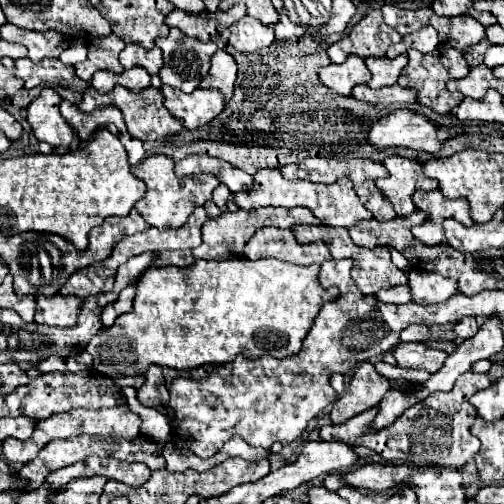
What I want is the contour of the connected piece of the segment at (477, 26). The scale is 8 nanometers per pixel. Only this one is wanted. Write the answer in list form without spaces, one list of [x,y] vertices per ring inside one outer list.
[[[428,12],[426,24],[432,24],[434,28],[438,28],[442,42],[446,42],[448,46],[460,52],[466,52],[472,44],[484,38],[482,24],[468,14],[456,16],[456,18],[438,18],[434,12]]]

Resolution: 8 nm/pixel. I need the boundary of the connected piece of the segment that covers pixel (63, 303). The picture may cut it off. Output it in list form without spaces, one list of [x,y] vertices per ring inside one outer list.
[[[40,296],[36,298],[36,316],[34,322],[46,326],[72,326],[76,322],[76,310],[80,310],[80,298],[76,296]]]

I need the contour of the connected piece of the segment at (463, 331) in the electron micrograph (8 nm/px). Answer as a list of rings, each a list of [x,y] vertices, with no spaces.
[[[464,318],[462,322],[456,322],[454,324],[454,334],[460,336],[460,338],[472,338],[472,334],[478,330],[478,324],[476,324],[476,318]]]

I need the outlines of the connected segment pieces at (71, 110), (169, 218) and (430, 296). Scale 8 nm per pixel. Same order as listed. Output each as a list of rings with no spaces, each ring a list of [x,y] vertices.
[[[62,100],[60,110],[62,110],[62,116],[66,118],[66,122],[72,124],[74,130],[78,130],[80,140],[90,140],[98,128],[108,126],[108,124],[114,124],[120,132],[126,132],[122,114],[112,104],[106,106],[106,108],[96,108],[96,110],[86,114],[80,108],[76,108],[76,104],[72,104],[68,100]]]
[[[152,154],[146,156],[140,164],[132,166],[132,174],[146,184],[146,196],[136,202],[136,210],[142,214],[142,218],[158,228],[158,230],[176,230],[180,228],[188,214],[192,214],[194,208],[204,206],[212,198],[212,190],[220,184],[216,176],[212,174],[196,174],[196,176],[176,176],[174,174],[174,162],[172,158],[164,154]]]
[[[412,270],[408,274],[408,280],[412,282],[412,286],[410,286],[412,300],[418,302],[418,304],[444,302],[456,292],[456,280],[444,278],[440,274]]]

